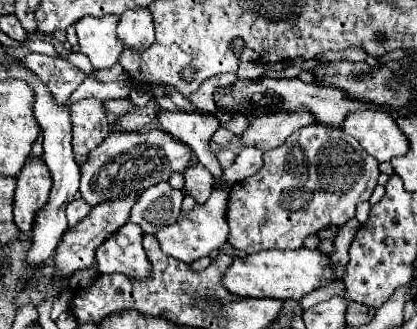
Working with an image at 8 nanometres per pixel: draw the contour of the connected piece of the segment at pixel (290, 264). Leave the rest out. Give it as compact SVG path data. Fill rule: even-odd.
M316 249L262 251L246 257L236 257L222 275L222 285L238 297L270 297L270 299L302 299L302 295L328 285L332 281L330 257Z

